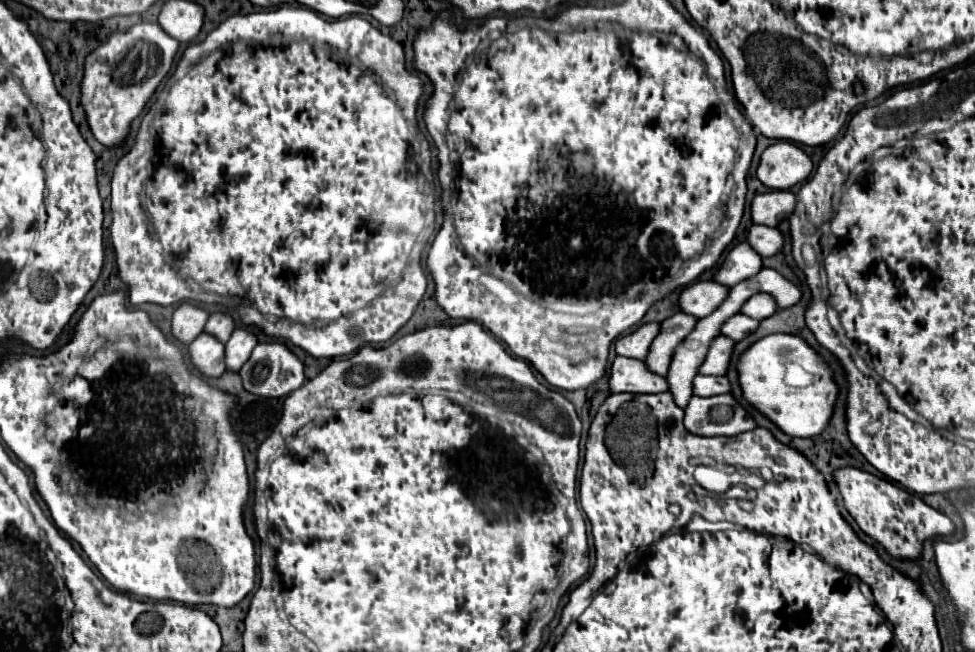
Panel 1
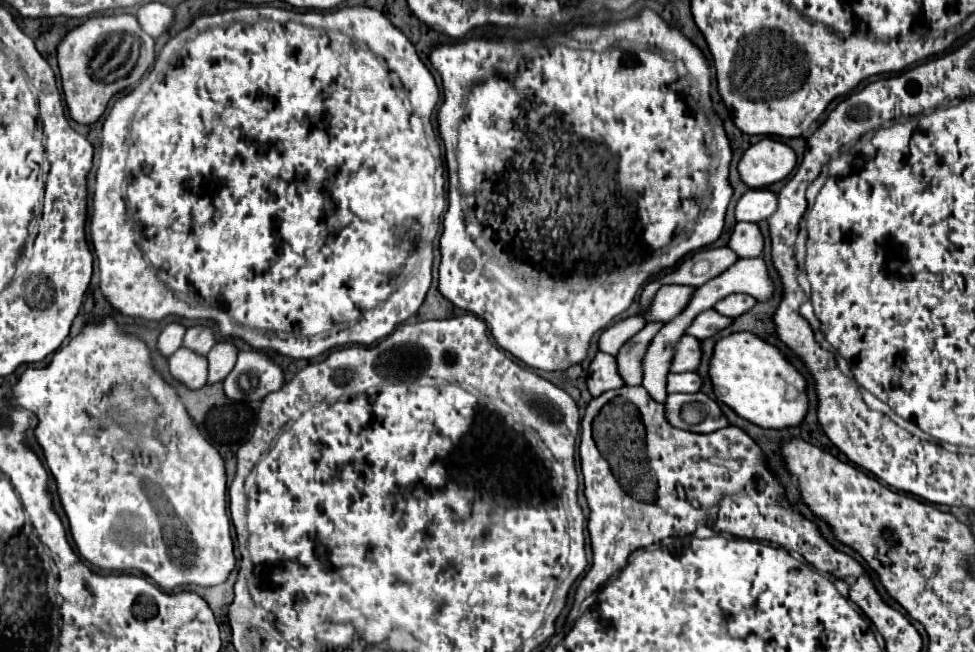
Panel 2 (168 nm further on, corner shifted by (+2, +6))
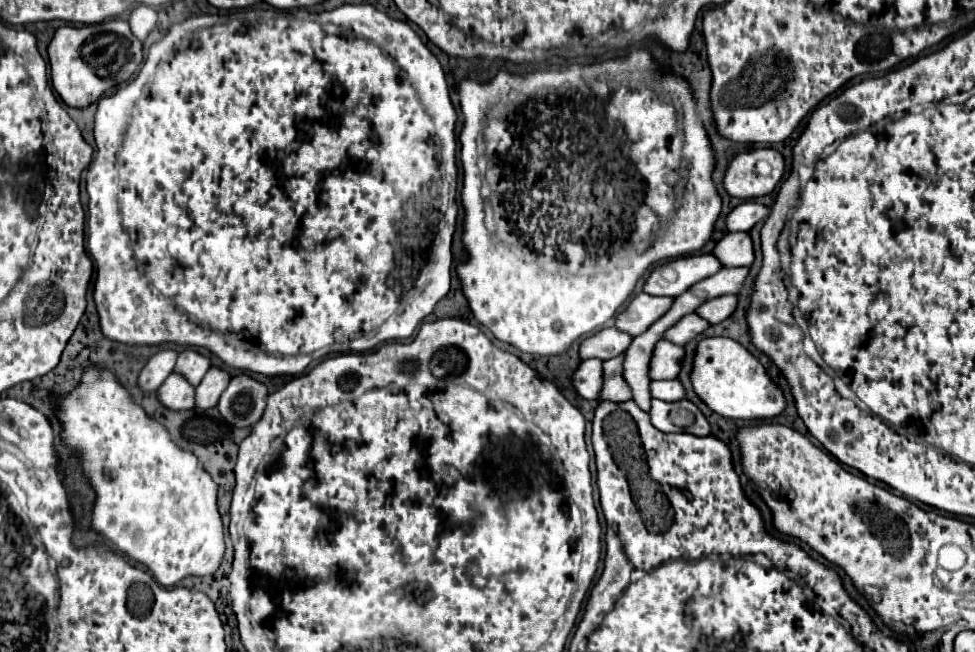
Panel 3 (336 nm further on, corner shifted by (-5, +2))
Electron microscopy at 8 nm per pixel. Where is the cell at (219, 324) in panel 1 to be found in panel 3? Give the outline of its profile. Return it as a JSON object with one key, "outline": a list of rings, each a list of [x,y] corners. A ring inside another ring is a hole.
{"outline":[[[185,348],[177,356],[177,364],[175,364],[173,372],[181,374],[183,378],[187,378],[187,382],[191,382],[191,386],[197,386],[207,370],[209,370],[209,358],[199,354],[193,348]]]}

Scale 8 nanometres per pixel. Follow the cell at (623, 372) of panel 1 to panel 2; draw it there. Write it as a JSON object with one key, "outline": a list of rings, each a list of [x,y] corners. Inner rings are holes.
{"outline":[[[598,352],[596,358],[590,364],[590,376],[588,376],[588,390],[592,396],[600,396],[606,390],[622,388],[624,380],[620,378],[620,372],[616,370],[616,358],[604,352]]]}

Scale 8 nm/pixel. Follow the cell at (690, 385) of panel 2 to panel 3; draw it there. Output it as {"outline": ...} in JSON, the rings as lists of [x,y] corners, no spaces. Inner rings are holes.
{"outline":[[[663,380],[663,382],[651,382],[651,396],[659,398],[663,402],[675,402],[685,396],[685,390],[679,380]]]}

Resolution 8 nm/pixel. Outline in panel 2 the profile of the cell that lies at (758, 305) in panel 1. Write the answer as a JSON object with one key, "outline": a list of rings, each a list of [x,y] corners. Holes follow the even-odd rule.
{"outline":[[[730,294],[726,296],[722,302],[718,302],[714,306],[714,310],[718,310],[720,314],[724,316],[730,316],[730,318],[738,318],[742,316],[744,312],[748,312],[750,308],[754,308],[756,300],[750,296],[750,294]]]}

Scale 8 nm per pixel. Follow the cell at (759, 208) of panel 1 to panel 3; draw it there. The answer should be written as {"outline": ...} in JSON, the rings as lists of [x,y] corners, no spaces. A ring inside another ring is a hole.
{"outline":[[[741,202],[739,206],[735,206],[727,218],[727,230],[729,232],[749,232],[759,220],[763,220],[769,214],[769,208],[765,208],[763,204],[755,204],[755,202]]]}

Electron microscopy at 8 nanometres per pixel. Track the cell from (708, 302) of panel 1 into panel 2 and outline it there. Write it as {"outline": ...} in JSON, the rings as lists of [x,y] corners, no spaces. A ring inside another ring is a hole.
{"outline":[[[662,286],[654,298],[654,304],[650,312],[640,314],[650,322],[650,320],[662,320],[668,322],[668,318],[676,318],[684,306],[688,306],[688,298],[696,292],[692,286]]]}

